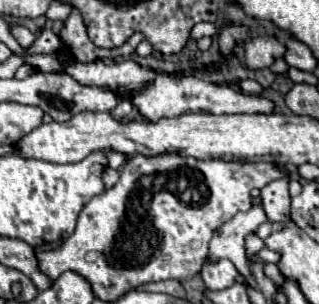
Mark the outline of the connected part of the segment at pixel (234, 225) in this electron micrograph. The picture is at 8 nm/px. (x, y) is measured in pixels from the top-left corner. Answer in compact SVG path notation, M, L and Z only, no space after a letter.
M253 205L247 213L237 213L213 233L213 239L209 241L209 259L229 259L239 273L249 277L251 287L257 287L253 275L249 273L249 263L245 255L245 235L257 233L259 225L265 221L267 215L263 211L263 205Z

